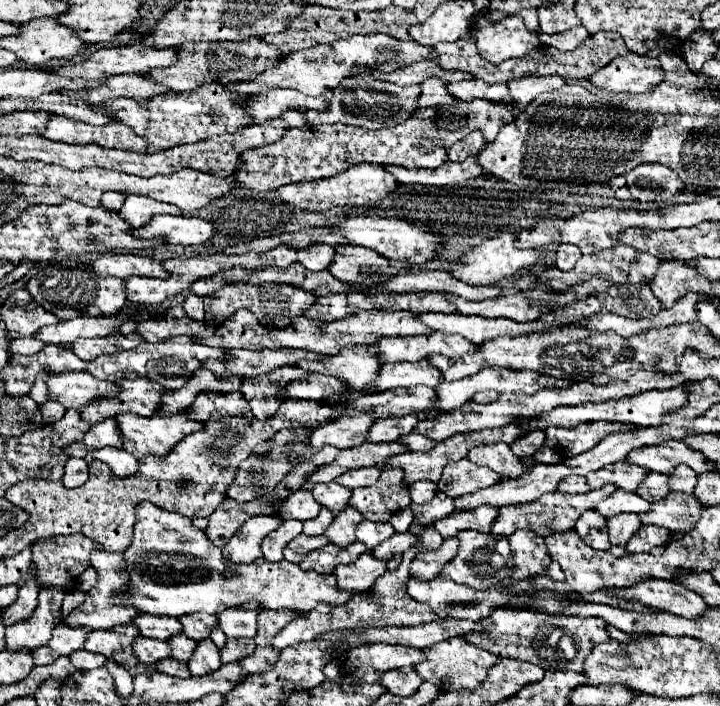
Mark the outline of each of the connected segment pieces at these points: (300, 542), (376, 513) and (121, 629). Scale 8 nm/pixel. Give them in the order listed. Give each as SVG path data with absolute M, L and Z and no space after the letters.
M299 535L295 537L287 547L285 547L285 559L287 561L293 561L293 563L301 563L303 557L309 553L309 551L315 551L315 549L323 549L325 545L329 545L329 539L325 535L321 537L309 537L309 535Z
M385 467L381 477L371 487L353 491L351 507L355 507L369 521L389 521L393 513L411 503L409 487L403 485L403 471L399 467Z
M135 623L117 625L113 629L91 631L87 635L85 649L93 651L93 653L101 653L107 659L115 659L115 663L119 663L121 667L131 669L139 663L131 649L131 645L137 637L139 637L139 629L135 627Z

